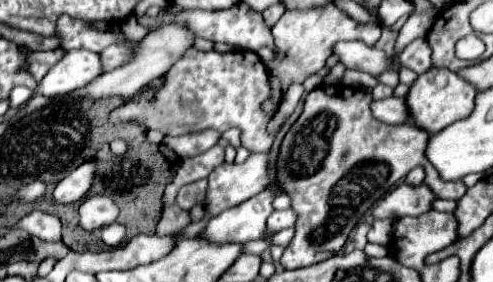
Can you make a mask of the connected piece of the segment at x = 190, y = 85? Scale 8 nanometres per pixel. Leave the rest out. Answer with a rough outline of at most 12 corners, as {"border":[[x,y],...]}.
{"border":[[191,52],[163,88],[113,110],[167,136],[239,128],[271,150],[267,66],[255,52]]}

